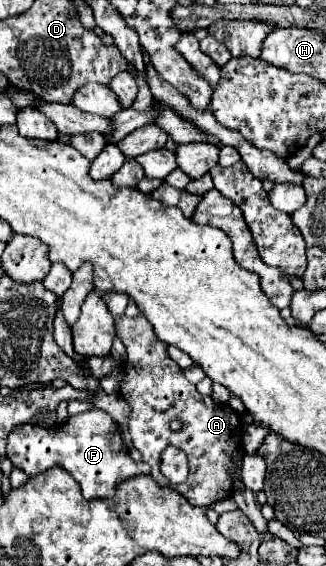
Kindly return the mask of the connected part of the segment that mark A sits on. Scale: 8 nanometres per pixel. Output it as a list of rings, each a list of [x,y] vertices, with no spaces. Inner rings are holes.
[[[139,314],[137,318],[119,316],[115,318],[115,326],[117,336],[127,348],[127,360],[121,366],[123,384],[119,388],[119,394],[131,406],[131,440],[133,446],[141,452],[143,462],[151,466],[151,476],[161,486],[171,486],[159,472],[157,464],[157,456],[161,456],[161,452],[171,444],[183,450],[189,460],[187,482],[173,486],[175,490],[179,490],[179,494],[183,494],[193,506],[209,506],[217,500],[227,498],[231,494],[235,476],[233,464],[239,462],[235,460],[239,450],[239,416],[231,410],[229,404],[219,404],[213,398],[199,394],[195,386],[183,378],[181,368],[167,356],[167,344],[155,338],[153,326],[143,314]],[[171,420],[181,422],[181,428],[177,432],[169,428]]]

